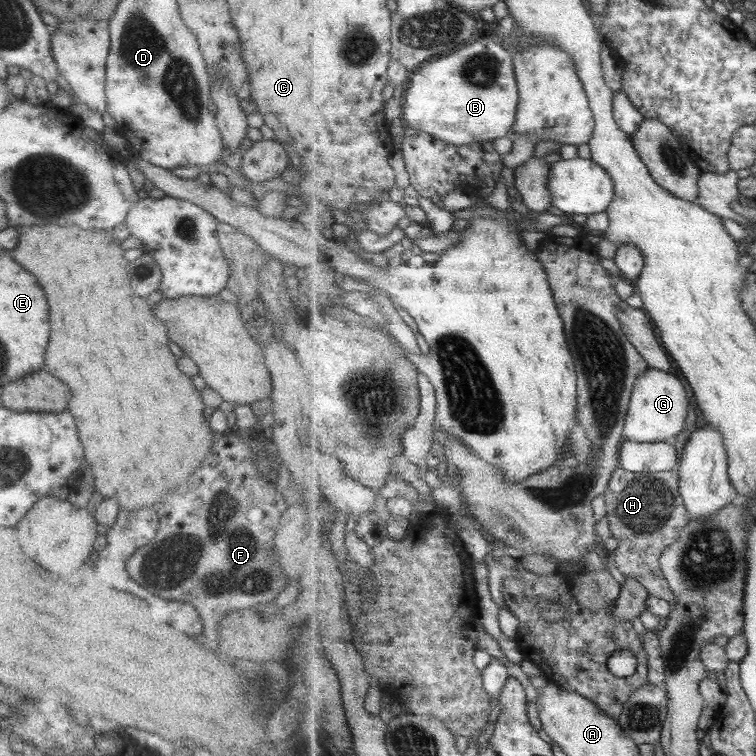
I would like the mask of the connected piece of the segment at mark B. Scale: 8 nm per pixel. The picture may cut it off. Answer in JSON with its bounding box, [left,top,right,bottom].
[404,36,520,146]

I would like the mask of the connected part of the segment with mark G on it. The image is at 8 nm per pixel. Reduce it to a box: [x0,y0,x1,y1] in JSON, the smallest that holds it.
[624,368,689,444]

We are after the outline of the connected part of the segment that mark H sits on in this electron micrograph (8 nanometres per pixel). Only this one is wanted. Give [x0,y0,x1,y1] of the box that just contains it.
[603,466,692,606]

